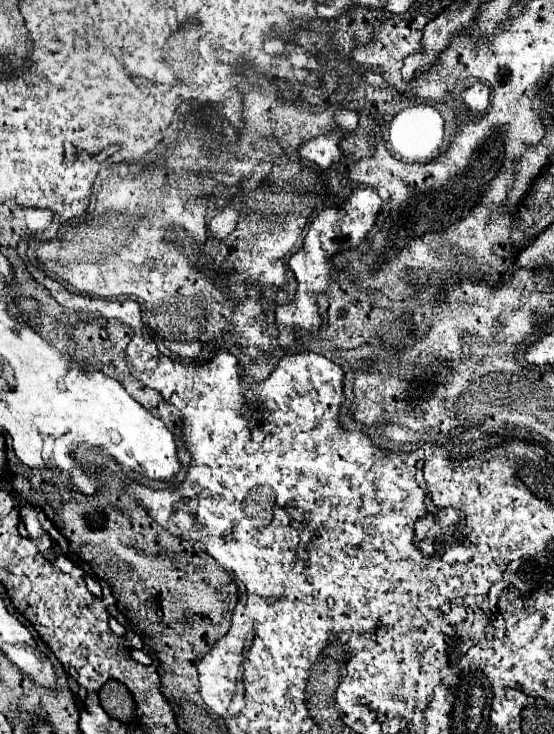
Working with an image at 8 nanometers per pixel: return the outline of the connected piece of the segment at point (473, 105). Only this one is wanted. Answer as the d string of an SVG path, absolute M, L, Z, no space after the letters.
M476 82L474 86L464 90L462 100L464 100L466 108L472 110L472 112L476 112L476 114L486 112L486 108L490 106L490 88L482 82Z

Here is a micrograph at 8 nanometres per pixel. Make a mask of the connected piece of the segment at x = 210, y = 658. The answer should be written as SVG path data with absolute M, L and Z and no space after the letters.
M236 604L234 616L232 616L232 626L228 630L228 634L216 642L214 650L210 650L198 664L198 674L200 674L200 696L206 702L206 706L216 712L218 716L226 718L228 716L228 706L232 702L234 690L236 690L236 682L238 682L238 670L240 664L244 660L242 652L244 652L244 642L246 638L252 634L252 620L254 614L246 604Z

